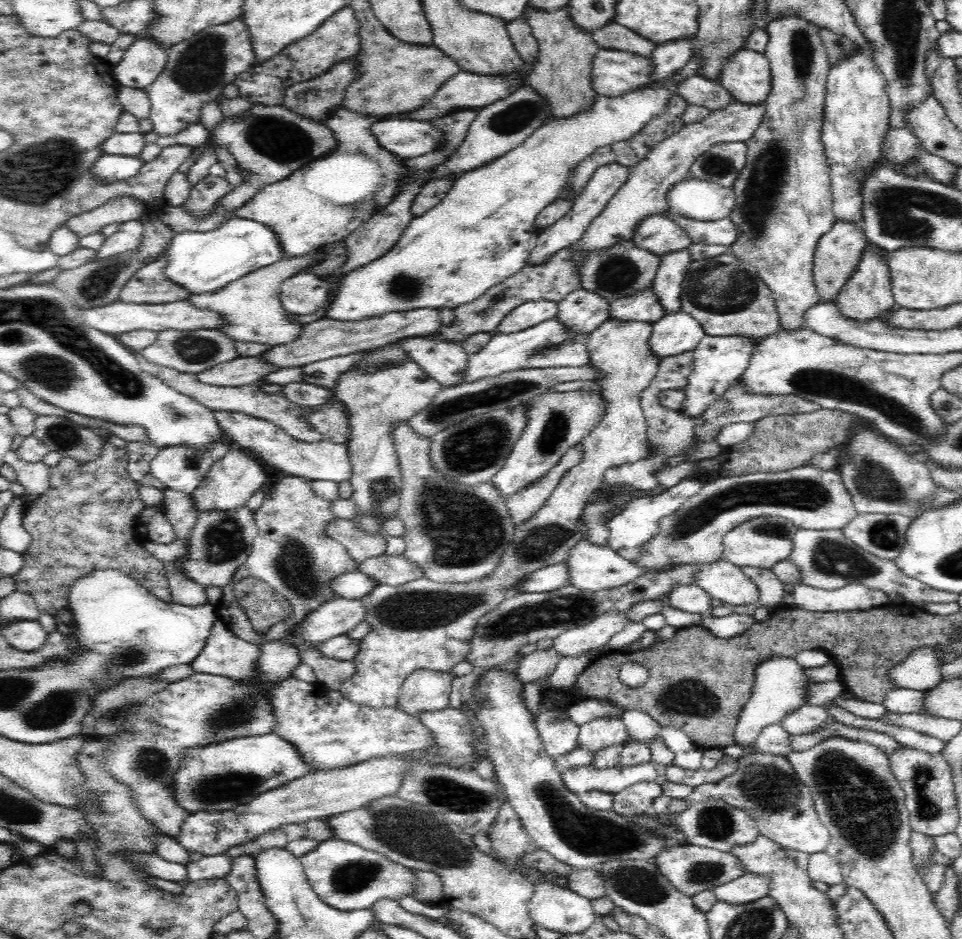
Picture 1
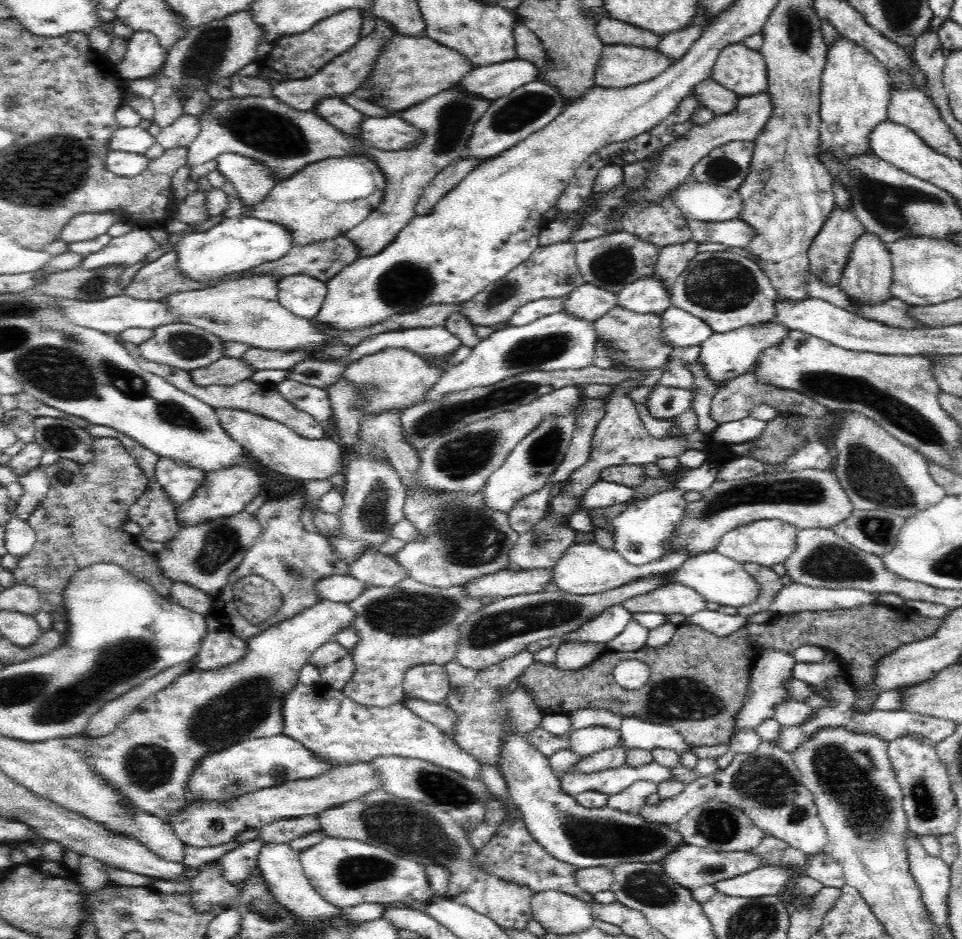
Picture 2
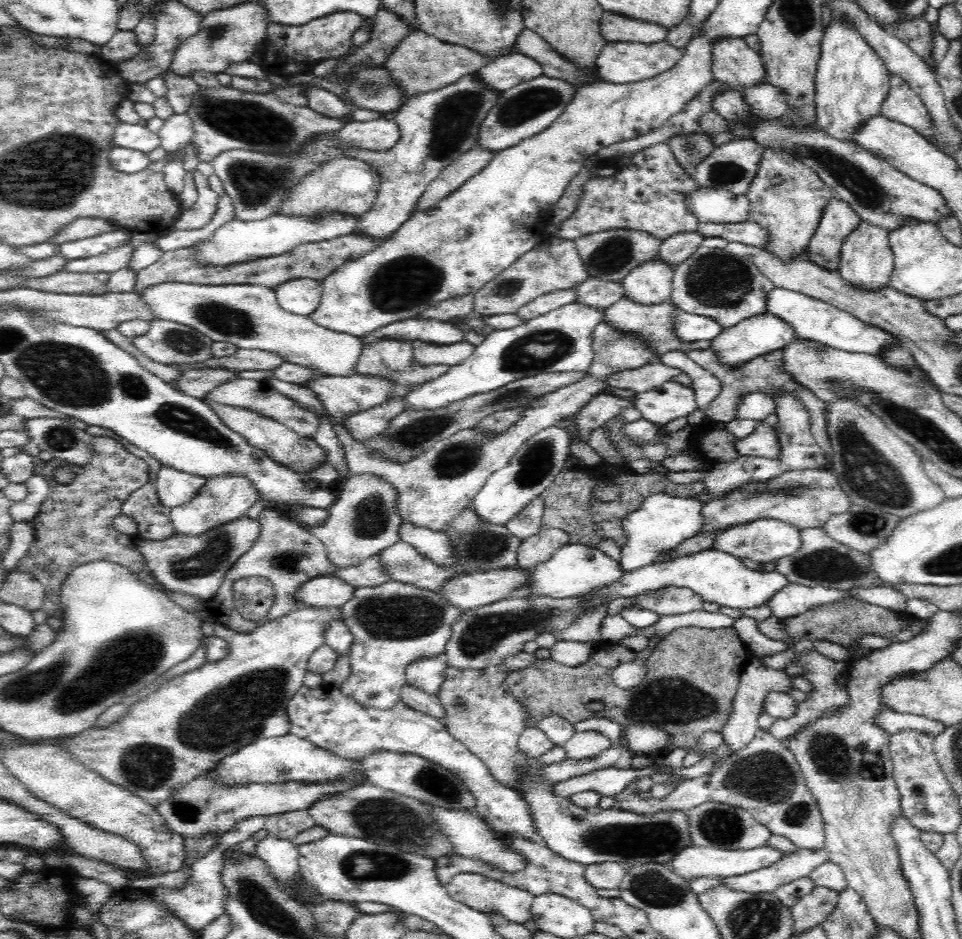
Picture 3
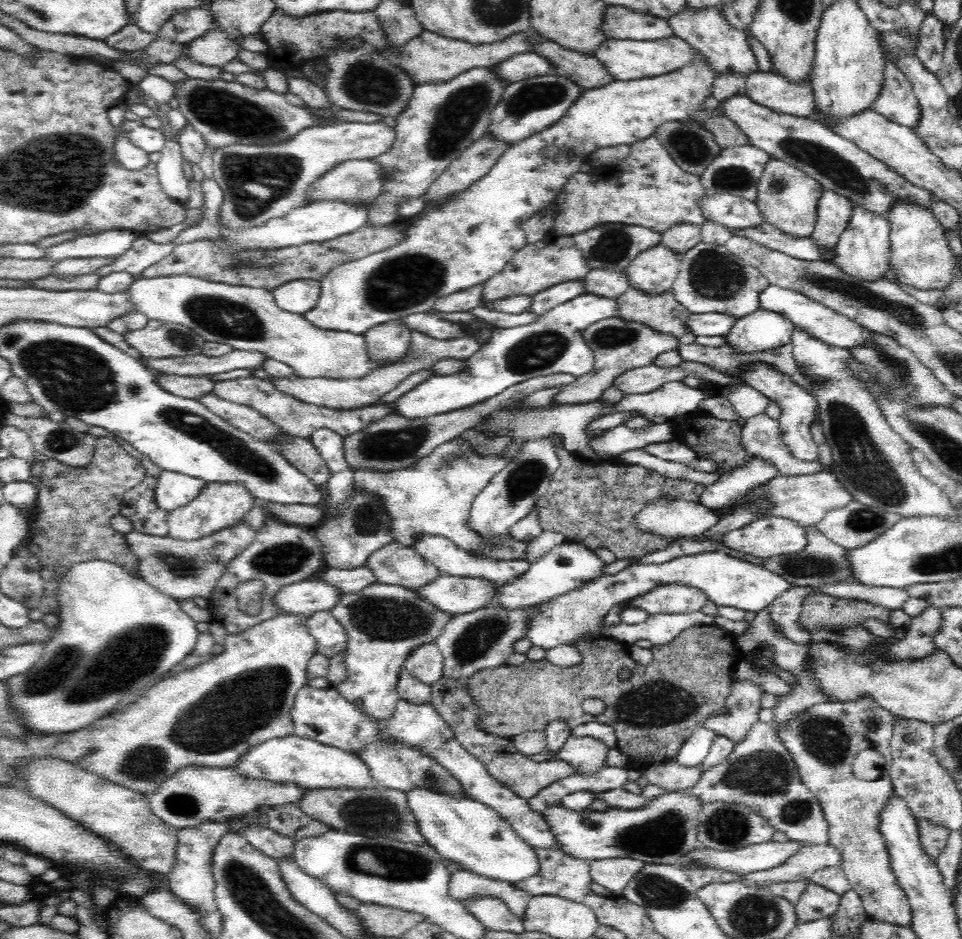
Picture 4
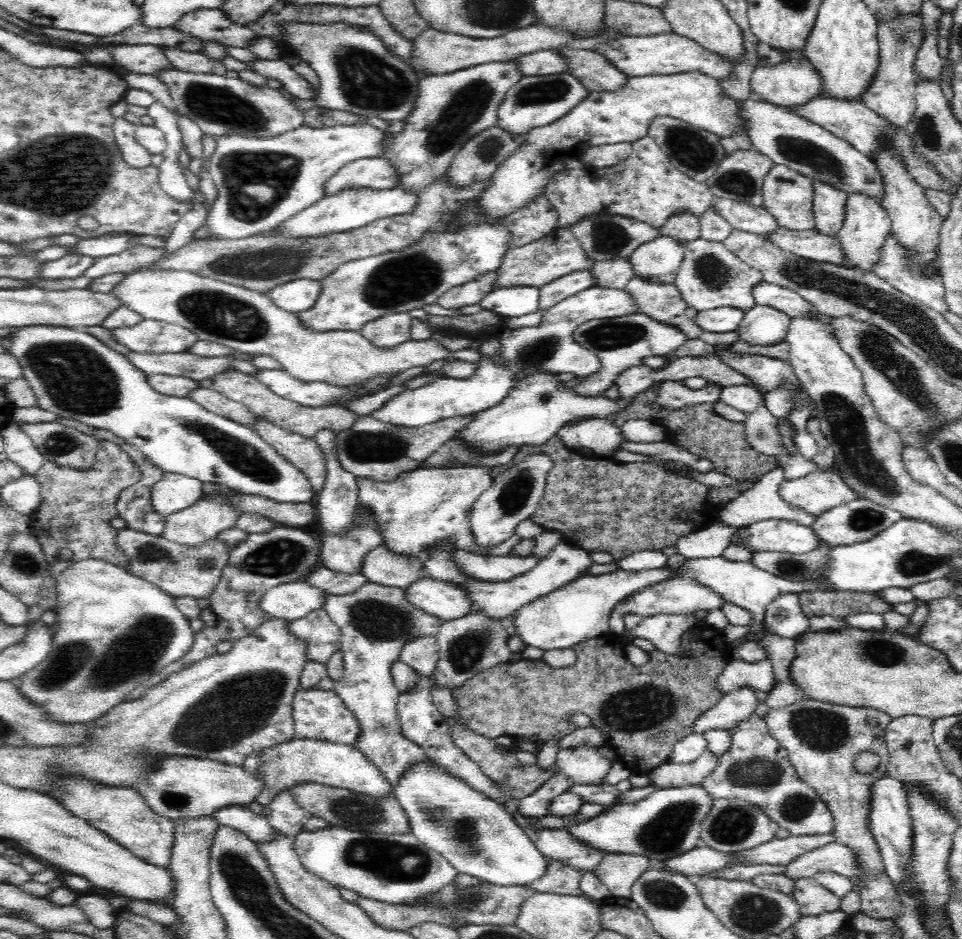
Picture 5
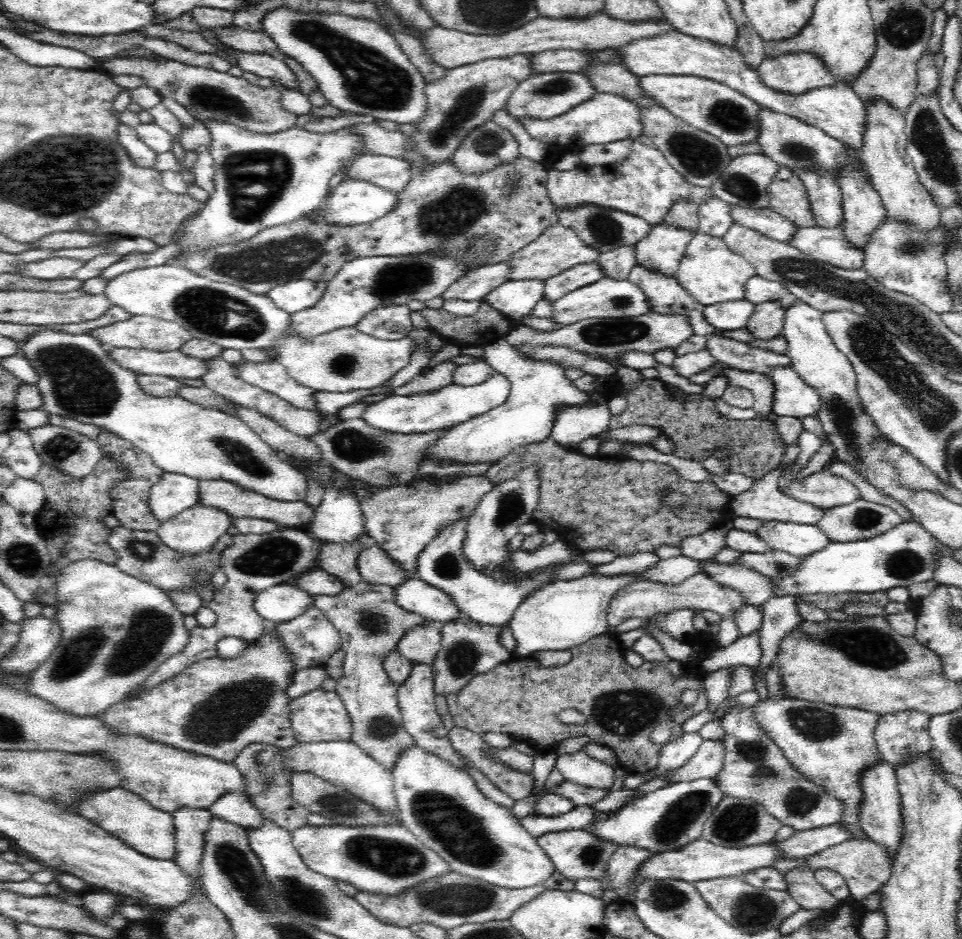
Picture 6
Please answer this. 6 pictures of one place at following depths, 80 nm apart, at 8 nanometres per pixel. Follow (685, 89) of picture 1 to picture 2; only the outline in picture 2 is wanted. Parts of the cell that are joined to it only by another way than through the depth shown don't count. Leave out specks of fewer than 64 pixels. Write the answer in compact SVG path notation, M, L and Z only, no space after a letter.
M711 78L700 82L697 88L689 95L697 98L700 106L712 110L715 115L730 114L736 110L739 97L725 86L718 84Z

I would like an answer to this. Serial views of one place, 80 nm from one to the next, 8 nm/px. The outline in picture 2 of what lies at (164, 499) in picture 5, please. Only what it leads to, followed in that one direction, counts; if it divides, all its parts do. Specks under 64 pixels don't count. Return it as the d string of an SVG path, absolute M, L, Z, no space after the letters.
M167 456L158 458L154 470L156 471L155 479L173 505L190 500L204 482L206 474L199 468L191 466L188 468L185 464L182 466L177 463L177 460Z

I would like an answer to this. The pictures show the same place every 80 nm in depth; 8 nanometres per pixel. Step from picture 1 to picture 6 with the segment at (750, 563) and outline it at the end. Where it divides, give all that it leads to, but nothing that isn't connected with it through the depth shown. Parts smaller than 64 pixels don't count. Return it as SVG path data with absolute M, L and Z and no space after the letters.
M768 521L754 533L772 549L783 550L794 556L803 557L824 550L831 543L830 538L816 524Z

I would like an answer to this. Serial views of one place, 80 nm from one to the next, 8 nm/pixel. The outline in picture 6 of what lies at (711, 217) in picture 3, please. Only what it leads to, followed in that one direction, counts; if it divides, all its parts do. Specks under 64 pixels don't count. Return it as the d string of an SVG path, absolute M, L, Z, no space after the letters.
M730 206L730 217L734 223L752 228L768 238L788 244L794 234L798 232L798 225L782 216L774 209L768 208L742 208Z

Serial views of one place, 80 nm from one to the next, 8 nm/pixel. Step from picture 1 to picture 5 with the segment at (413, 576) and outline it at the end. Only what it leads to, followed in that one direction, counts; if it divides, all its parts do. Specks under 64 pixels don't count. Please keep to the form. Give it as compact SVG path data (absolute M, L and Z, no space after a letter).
M319 566L304 581L310 586L325 590L327 594L343 595L357 591L364 583L368 582L368 579L362 575L362 572L348 575Z

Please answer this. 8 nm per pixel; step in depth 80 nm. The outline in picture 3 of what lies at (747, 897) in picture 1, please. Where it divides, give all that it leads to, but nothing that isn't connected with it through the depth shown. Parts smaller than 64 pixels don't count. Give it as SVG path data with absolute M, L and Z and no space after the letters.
M826 848L820 850L796 850L790 856L784 856L778 862L774 862L766 868L760 868L752 872L723 879L722 885L756 894L757 892L772 893L778 886L788 884L792 880L809 876L814 868L829 861L829 853Z

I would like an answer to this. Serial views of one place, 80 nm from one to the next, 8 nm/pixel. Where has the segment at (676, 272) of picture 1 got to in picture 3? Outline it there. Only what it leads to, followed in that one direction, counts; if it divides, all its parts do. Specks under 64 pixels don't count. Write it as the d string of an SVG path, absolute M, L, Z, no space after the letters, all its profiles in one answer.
M682 231L662 241L658 258L674 267L683 263L700 245L703 244L702 235L698 231Z

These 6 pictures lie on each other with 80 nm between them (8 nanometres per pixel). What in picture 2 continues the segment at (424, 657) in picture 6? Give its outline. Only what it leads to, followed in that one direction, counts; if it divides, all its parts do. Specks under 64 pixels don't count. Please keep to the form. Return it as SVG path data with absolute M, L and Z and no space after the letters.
M419 664L405 672L404 696L432 703L444 703L449 691L449 676L444 665Z

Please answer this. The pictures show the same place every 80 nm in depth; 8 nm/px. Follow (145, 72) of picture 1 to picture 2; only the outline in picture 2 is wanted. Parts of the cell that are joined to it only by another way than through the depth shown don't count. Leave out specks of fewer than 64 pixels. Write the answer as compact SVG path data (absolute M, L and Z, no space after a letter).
M134 31L131 39L127 42L127 52L124 60L116 65L116 72L125 84L129 80L151 78L156 71L162 70L166 57L167 51L162 48L156 35L148 31Z

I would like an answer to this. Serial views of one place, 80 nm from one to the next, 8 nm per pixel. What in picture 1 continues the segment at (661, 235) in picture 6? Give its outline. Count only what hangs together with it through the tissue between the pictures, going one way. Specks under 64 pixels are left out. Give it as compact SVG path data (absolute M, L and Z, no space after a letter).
M653 287L640 289L632 296L611 302L611 316L621 322L650 322L656 324L665 315Z

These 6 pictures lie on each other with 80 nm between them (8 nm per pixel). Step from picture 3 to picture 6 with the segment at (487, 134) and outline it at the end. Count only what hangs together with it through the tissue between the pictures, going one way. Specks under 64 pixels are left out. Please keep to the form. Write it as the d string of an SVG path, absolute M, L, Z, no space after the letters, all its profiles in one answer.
M545 72L538 73L526 78L518 84L516 91L506 102L506 111L520 121L526 117L554 118L568 112L571 108L590 100L597 91L586 73L580 72Z

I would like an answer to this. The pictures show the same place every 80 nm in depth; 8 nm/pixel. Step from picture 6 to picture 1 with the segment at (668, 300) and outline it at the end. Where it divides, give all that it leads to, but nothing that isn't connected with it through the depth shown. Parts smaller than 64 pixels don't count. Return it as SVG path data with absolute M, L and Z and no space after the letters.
M608 318L600 328L589 336L588 351L590 352L590 366L604 376L594 380L600 388L606 401L604 418L600 424L584 438L584 456L574 468L565 472L560 484L554 488L544 506L526 520L520 528L514 530L514 540L506 546L502 560L493 574L483 577L478 581L460 582L460 584L444 584L426 578L412 580L400 586L378 584L365 597L362 598L366 607L364 621L370 625L371 631L359 642L358 652L354 657L356 674L344 681L340 686L340 693L354 704L365 707L396 707L400 696L401 685L410 673L418 669L451 672L456 663L464 661L470 650L477 620L487 612L494 610L503 600L513 597L517 592L517 584L524 580L524 576L546 568L551 564L565 562L571 548L582 540L585 534L580 529L575 530L576 520L581 518L582 512L589 502L589 496L602 487L604 473L613 466L620 466L628 462L638 462L650 456L651 443L648 441L648 426L641 407L640 391L643 391L656 377L661 358L654 355L650 349L653 324L650 322L621 322L615 318Z

